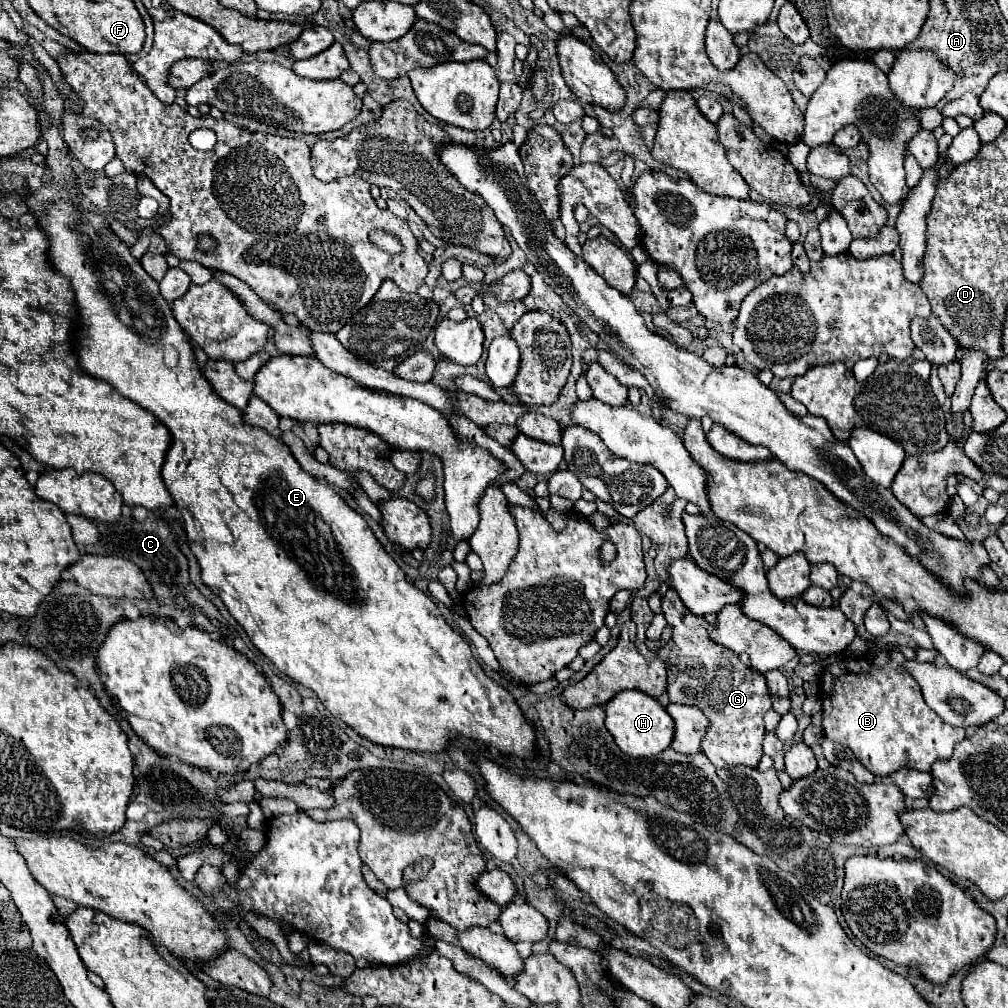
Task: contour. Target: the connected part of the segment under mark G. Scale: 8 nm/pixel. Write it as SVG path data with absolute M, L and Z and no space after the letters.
M668 590L662 598L662 610L672 626L672 640L666 642L660 650L650 650L646 642L646 630L652 624L652 610L646 598L636 596L632 600L632 620L638 626L636 634L636 648L644 654L656 654L666 662L668 668L668 696L674 704L692 704L698 706L710 720L706 738L702 740L702 752L710 758L716 768L730 768L730 766L758 766L764 752L762 742L766 736L764 730L764 714L772 708L770 690L766 686L766 678L756 670L744 666L732 650L710 642L710 632L714 624L706 622L704 616L696 616L686 610L682 600L678 598L676 590Z

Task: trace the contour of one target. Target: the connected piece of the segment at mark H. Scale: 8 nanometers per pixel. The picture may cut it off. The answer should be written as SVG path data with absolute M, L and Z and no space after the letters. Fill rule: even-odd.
M624 690L612 698L606 706L606 728L614 736L616 744L632 758L638 756L658 756L664 752L674 740L674 720L666 714L666 710L658 704L658 700L642 694L640 690Z

